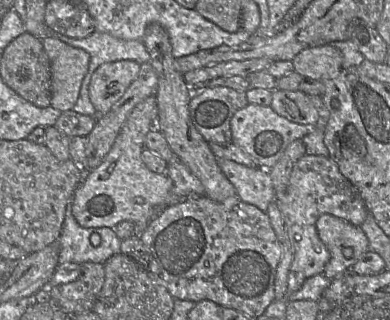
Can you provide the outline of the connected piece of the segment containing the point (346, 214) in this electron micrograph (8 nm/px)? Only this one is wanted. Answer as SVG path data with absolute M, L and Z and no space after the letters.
M305 153L294 165L287 190L275 201L282 213L285 229L292 244L293 258L288 273L286 296L299 290L304 281L317 274L323 274L330 259L330 253L318 236L316 221L321 214L328 213L343 218L350 223L361 226L369 214L365 203L353 184L340 172L338 165L330 156Z

